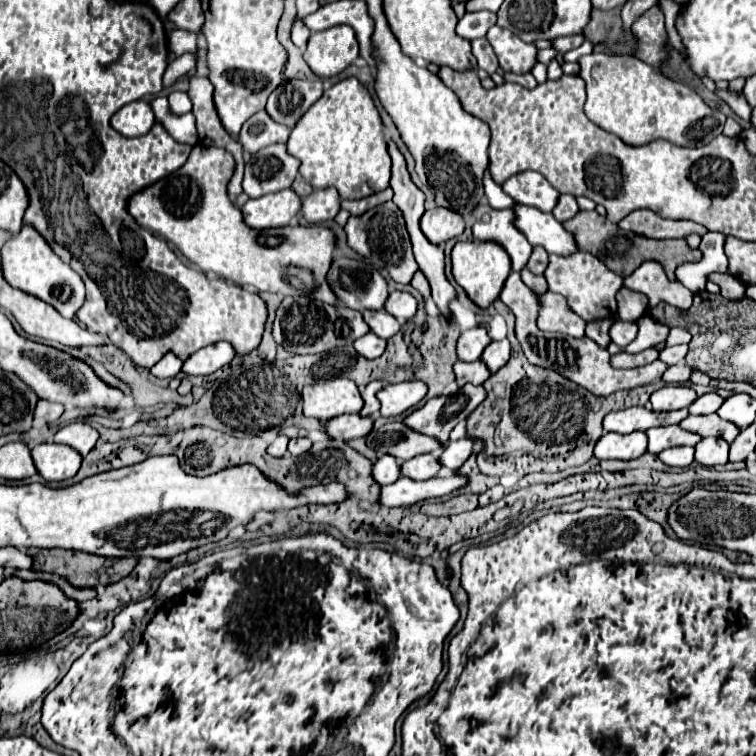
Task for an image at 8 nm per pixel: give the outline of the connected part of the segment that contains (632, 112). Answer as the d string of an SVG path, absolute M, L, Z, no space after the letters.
M591 53L579 59L579 77L587 83L585 115L629 145L667 139L681 147L703 147L723 133L725 115L711 109L693 89L677 83L637 57Z

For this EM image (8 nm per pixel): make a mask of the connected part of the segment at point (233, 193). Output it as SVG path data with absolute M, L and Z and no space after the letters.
M191 77L189 83L189 99L193 103L193 115L196 119L196 128L199 131L199 141L203 145L215 145L215 147L223 147L227 149L233 157L235 157L235 173L227 185L229 189L229 197L235 199L237 195L243 193L241 181L243 181L243 149L237 143L235 137L231 137L215 111L213 105L213 85L209 83L209 79L205 77Z

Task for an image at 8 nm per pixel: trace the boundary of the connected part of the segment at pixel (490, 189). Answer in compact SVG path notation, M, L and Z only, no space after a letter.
M489 171L485 173L483 185L485 185L485 197L487 197L487 201L489 201L491 207L509 207L511 209L511 205L515 205L515 201L507 193L503 193L501 185L497 185L493 181L491 175L489 175Z

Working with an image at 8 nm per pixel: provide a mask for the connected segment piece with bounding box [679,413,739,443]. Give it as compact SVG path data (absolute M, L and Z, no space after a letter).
M717 413L713 415L687 415L681 423L679 423L685 431L691 431L691 433L697 433L701 437L721 437L725 439L727 443L731 443L737 435L739 435L739 429L729 423L729 421L723 421Z

